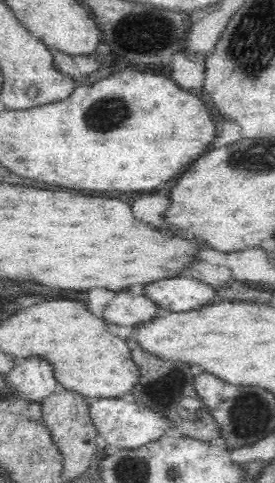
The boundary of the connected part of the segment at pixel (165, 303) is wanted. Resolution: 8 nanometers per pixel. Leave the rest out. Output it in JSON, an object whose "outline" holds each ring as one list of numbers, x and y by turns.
{"outline":[[182,275,143,285,142,292,158,305,162,312,199,310,218,300,216,289,210,284]]}

